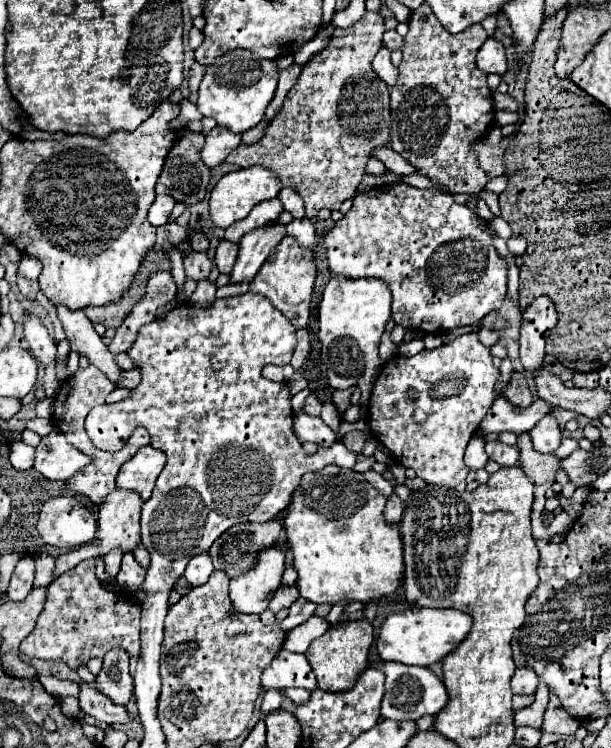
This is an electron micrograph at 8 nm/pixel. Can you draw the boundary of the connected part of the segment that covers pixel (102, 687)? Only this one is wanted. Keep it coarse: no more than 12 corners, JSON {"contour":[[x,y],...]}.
{"contour":[[128,654],[104,656],[96,686],[124,706],[134,690]]}

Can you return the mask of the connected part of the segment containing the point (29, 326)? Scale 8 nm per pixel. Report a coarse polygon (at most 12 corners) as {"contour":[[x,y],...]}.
{"contour":[[34,314],[24,318],[24,336],[38,362],[56,360],[56,344]]}

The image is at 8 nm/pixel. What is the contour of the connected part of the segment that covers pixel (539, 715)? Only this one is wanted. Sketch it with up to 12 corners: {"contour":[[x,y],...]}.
{"contour":[[540,682],[532,706],[514,712],[516,726],[540,730],[548,690]]}

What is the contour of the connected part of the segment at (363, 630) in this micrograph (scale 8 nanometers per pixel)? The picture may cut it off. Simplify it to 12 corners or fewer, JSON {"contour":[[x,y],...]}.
{"contour":[[346,620],[306,658],[318,688],[350,690],[368,666],[374,628]]}

